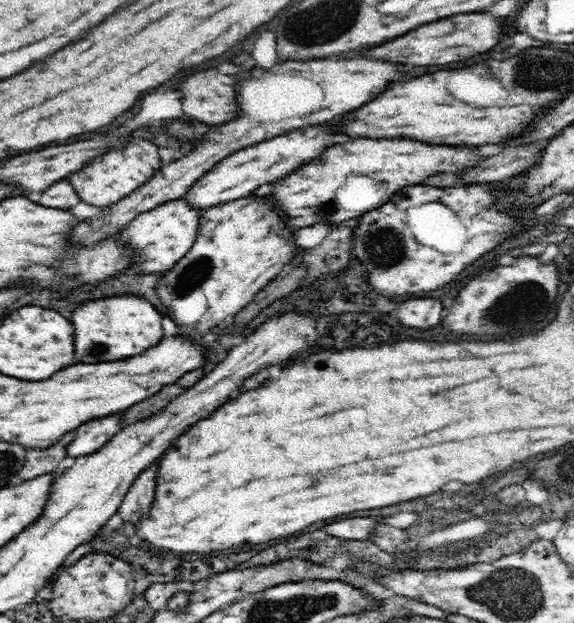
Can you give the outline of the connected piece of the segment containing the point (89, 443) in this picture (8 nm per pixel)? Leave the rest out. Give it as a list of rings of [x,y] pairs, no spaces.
[[[117,413],[115,417],[101,417],[77,427],[75,441],[67,447],[67,456],[77,459],[96,453],[121,428],[121,413]]]

